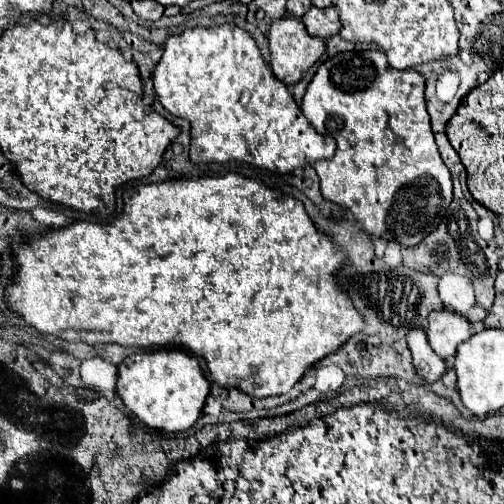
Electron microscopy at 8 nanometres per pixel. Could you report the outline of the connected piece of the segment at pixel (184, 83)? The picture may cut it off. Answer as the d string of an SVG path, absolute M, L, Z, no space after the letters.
M222 24L218 30L198 26L184 30L180 36L170 36L164 44L162 60L154 70L154 90L160 98L160 104L172 116L190 122L190 160L194 164L238 160L266 168L270 172L288 174L296 168L312 166L314 162L332 156L336 150L336 142L318 134L302 116L292 94L284 84L278 82L278 78L274 78L248 32L234 24Z

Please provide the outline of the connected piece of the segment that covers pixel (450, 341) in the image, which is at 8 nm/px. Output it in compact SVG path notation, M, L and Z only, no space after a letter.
M448 310L432 312L428 316L426 336L428 336L428 344L432 346L432 350L440 358L450 360L456 354L458 344L462 344L464 340L472 336L470 322L456 312L448 312Z

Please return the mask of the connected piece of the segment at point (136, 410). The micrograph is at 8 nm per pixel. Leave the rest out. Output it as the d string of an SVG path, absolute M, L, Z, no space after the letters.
M184 350L138 352L118 364L116 394L124 406L140 418L142 424L166 434L184 432L192 428L202 414L210 384L194 356Z

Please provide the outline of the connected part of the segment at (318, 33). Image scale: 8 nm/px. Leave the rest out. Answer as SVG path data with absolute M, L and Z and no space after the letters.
M330 6L328 10L320 10L320 8L310 8L308 14L302 16L302 22L308 30L308 34L316 36L316 38L330 38L334 34L340 32L340 18L334 6Z

